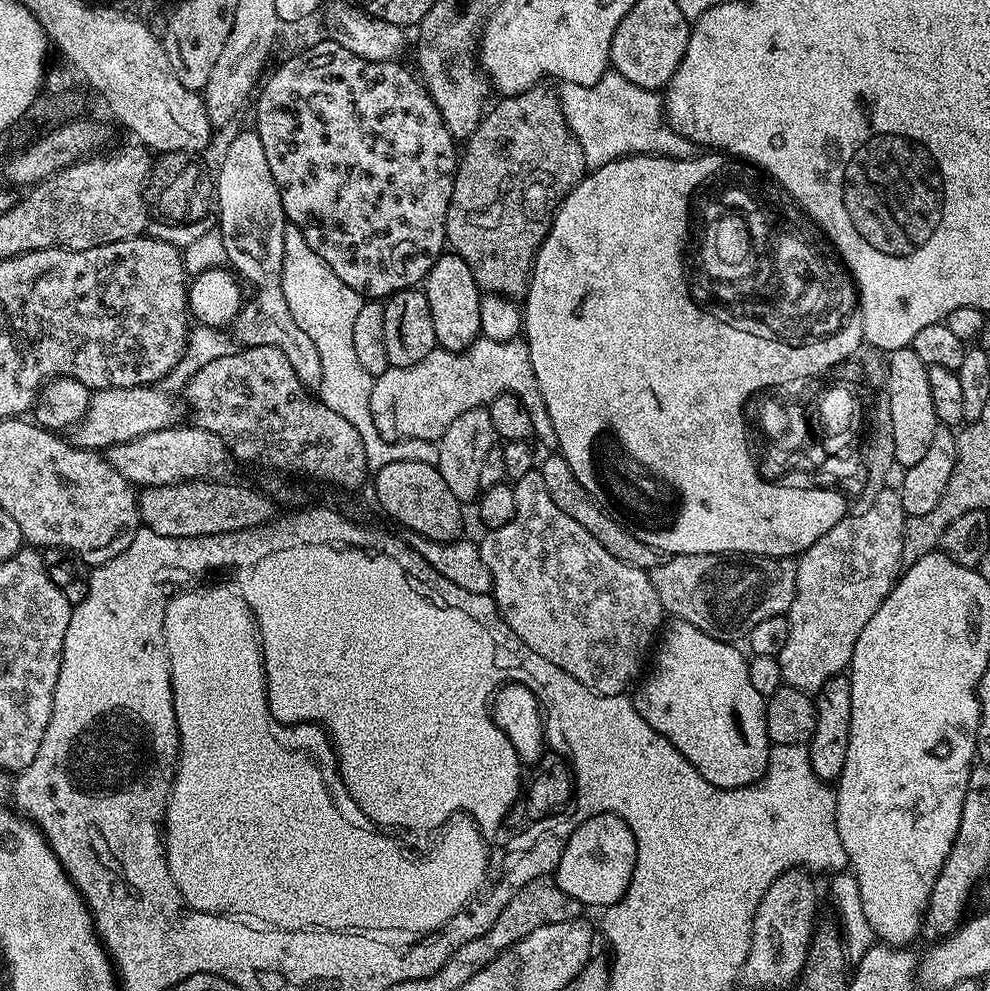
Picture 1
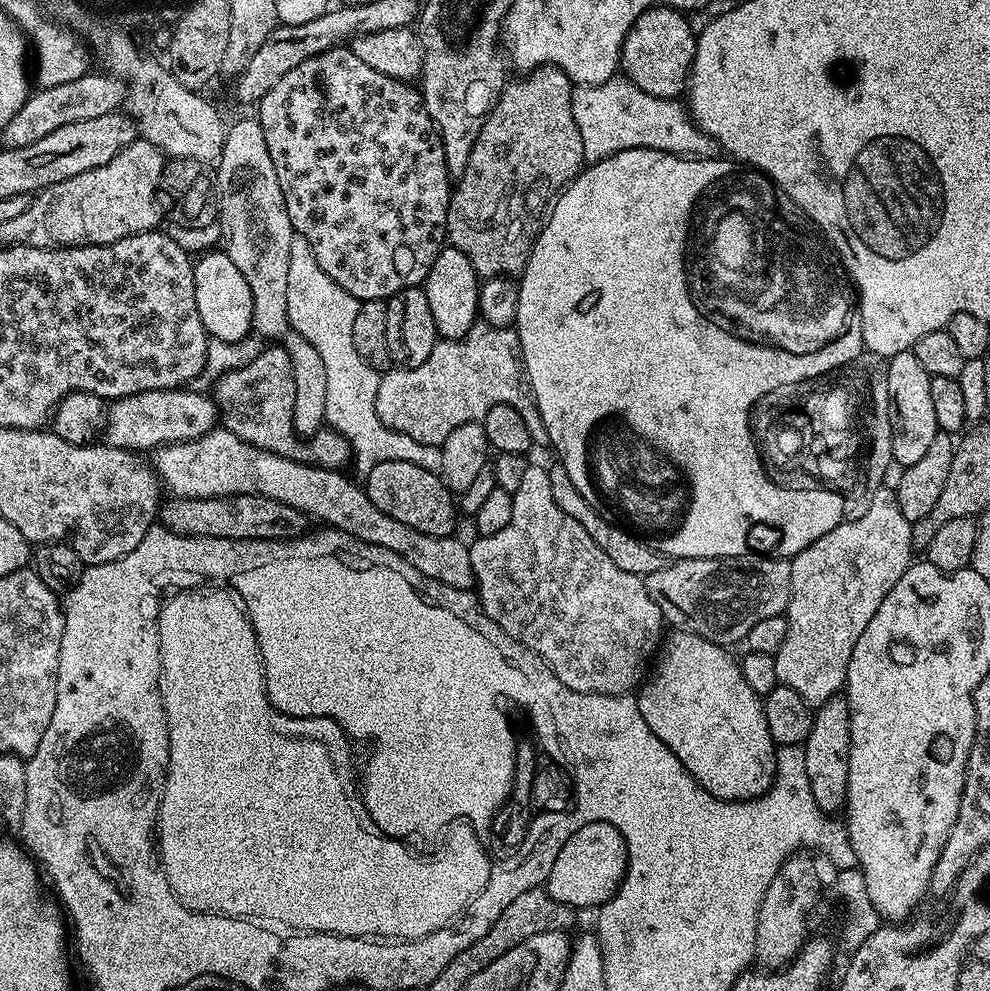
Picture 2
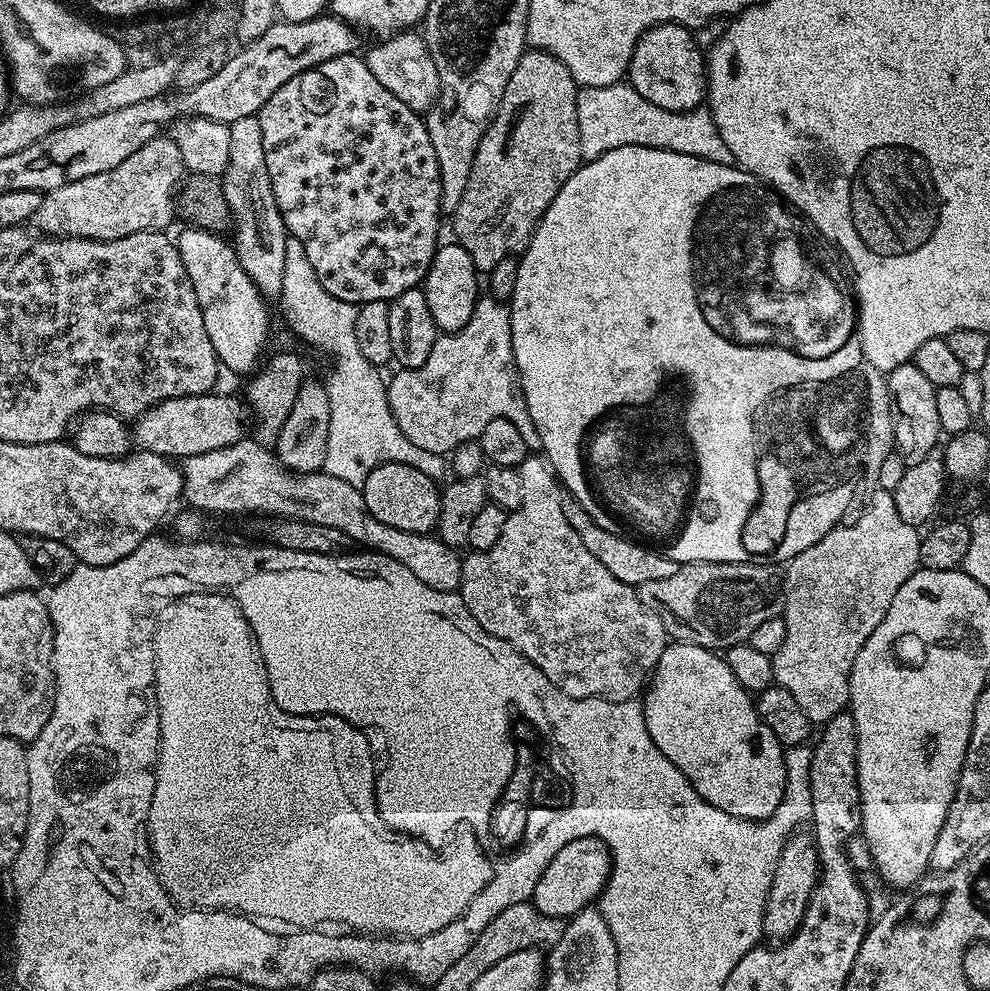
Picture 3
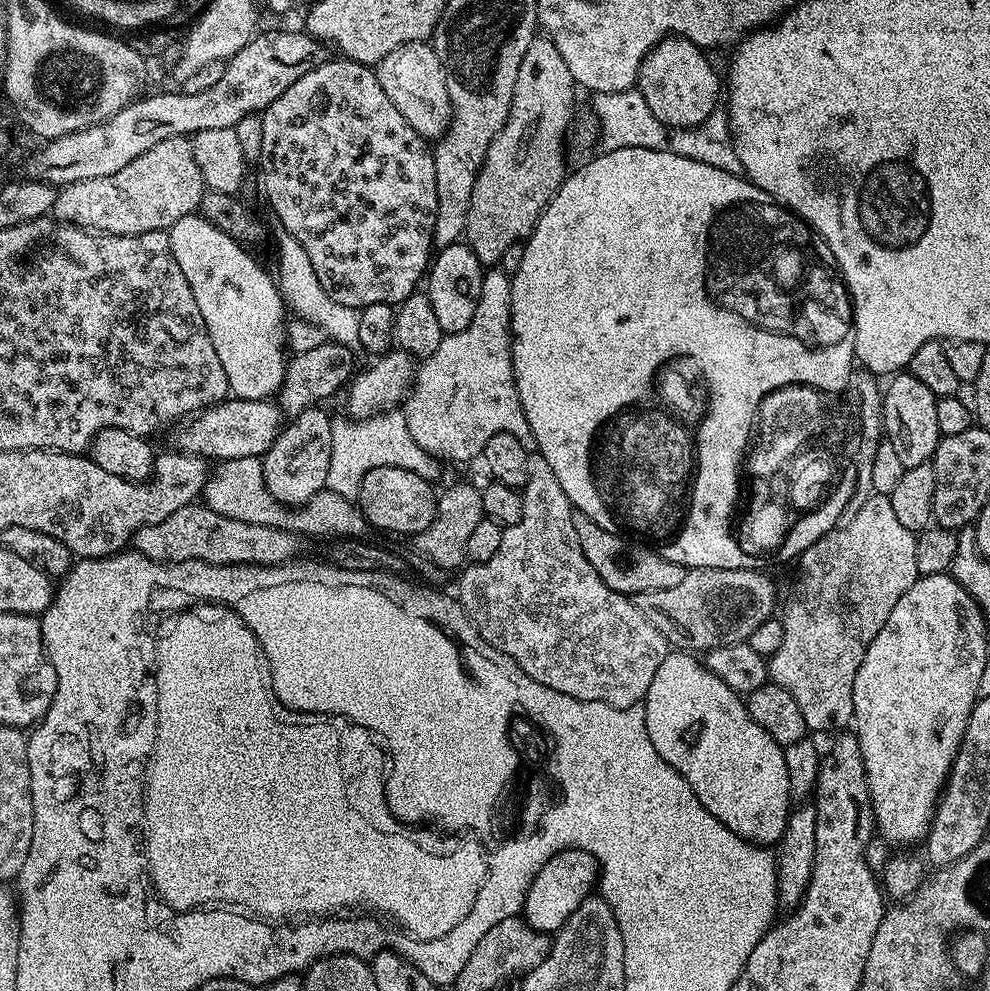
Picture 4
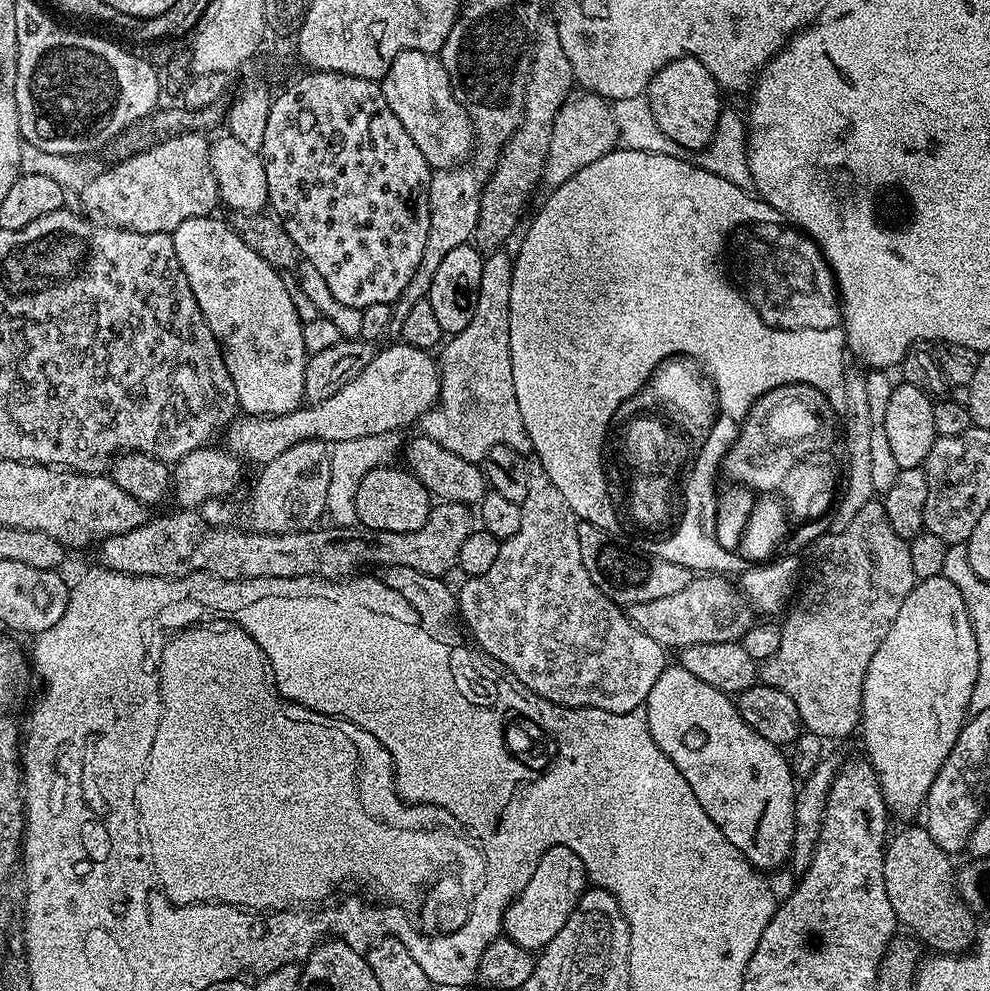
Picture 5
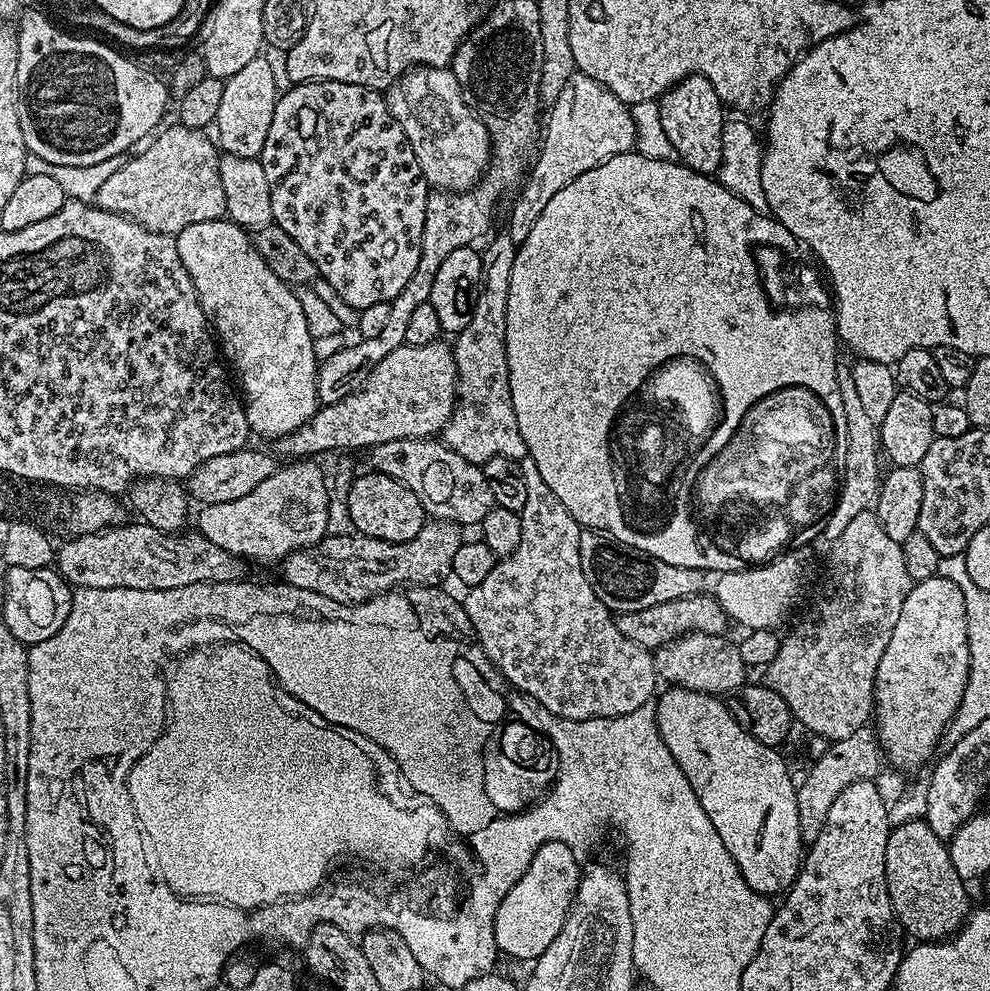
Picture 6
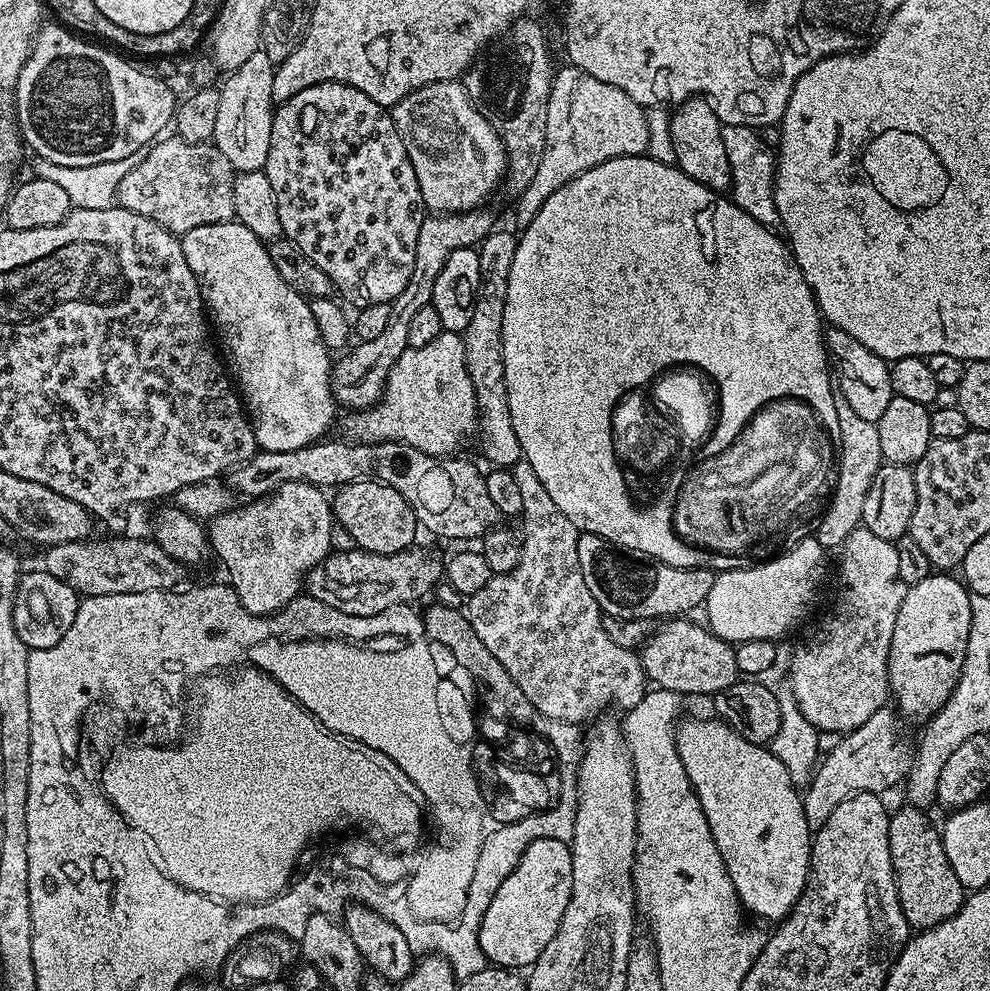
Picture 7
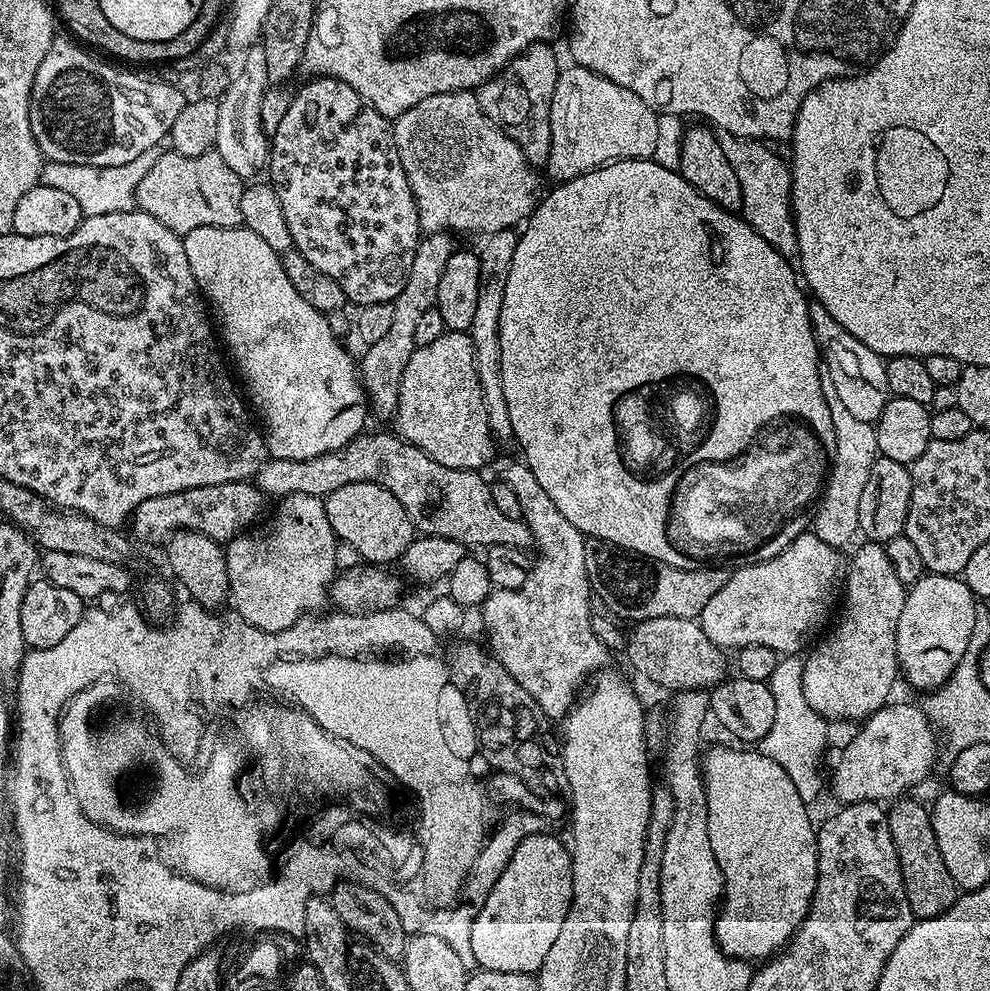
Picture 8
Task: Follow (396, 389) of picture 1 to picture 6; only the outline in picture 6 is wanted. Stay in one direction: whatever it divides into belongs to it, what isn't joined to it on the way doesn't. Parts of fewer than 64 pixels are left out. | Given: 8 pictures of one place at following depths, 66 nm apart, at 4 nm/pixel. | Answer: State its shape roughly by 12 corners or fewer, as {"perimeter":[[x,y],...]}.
{"perimeter":[[517,247],[482,248],[470,326],[454,336],[442,443],[481,466],[528,455],[514,418],[506,298]]}

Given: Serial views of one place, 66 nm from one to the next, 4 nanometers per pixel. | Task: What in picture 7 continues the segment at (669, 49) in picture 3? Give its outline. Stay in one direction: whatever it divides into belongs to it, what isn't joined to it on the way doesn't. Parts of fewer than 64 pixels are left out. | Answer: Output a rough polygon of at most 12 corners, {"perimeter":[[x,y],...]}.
{"perimeter":[[711,100],[670,116],[677,168],[724,194],[732,171]]}

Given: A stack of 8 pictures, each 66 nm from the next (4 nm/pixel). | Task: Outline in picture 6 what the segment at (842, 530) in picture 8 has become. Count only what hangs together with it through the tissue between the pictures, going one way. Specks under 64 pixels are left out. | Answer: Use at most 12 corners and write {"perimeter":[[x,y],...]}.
{"perimeter":[[856,393],[849,403],[846,470],[822,536],[831,542],[880,493],[882,449],[864,422]]}

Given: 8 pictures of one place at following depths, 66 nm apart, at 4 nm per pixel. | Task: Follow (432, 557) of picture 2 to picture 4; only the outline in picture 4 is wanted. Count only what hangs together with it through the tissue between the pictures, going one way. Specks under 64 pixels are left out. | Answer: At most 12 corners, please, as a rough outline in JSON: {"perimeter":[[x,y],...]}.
{"perimeter":[[261,457],[221,460],[202,493],[231,520],[301,537],[360,538],[370,525],[329,490],[299,506],[270,494]]}

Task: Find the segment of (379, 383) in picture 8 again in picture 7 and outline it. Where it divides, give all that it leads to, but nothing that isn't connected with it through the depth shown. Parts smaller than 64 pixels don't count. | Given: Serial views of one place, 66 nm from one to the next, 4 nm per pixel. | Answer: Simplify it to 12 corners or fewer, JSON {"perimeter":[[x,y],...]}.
{"perimeter":[[484,211],[432,214],[386,330],[335,361],[332,388],[356,410],[384,395],[409,348],[410,321],[431,304],[454,250],[493,232]]}

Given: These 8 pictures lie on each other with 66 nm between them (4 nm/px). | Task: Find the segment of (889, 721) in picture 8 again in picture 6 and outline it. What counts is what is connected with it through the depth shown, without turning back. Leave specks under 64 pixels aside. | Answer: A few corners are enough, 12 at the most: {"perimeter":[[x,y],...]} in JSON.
{"perimeter":[[865,726],[831,741],[799,781],[798,824],[811,846],[834,798],[876,780],[882,749]]}

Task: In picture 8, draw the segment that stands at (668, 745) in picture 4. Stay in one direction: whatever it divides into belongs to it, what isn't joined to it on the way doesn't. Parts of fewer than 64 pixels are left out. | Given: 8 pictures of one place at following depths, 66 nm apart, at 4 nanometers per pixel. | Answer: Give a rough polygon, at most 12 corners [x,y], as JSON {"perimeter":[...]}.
{"perimeter":[[760,750],[702,756],[716,941],[763,962],[816,892],[816,834]]}

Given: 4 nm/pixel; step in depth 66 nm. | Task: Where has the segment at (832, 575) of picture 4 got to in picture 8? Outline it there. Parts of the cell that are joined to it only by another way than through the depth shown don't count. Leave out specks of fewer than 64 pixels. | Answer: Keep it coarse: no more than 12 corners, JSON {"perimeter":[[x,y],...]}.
{"perimeter":[[875,542],[847,561],[844,613],[803,657],[818,715],[863,722],[898,680],[906,585]]}

